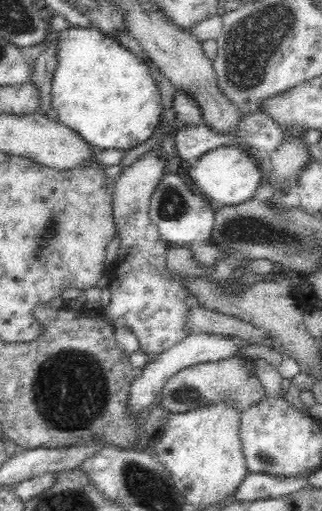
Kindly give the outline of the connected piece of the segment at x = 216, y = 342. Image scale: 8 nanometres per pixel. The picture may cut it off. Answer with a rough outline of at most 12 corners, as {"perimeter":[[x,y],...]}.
{"perimeter":[[193,332],[146,364],[130,384],[138,420],[167,379],[194,364],[237,354],[237,340]]}

